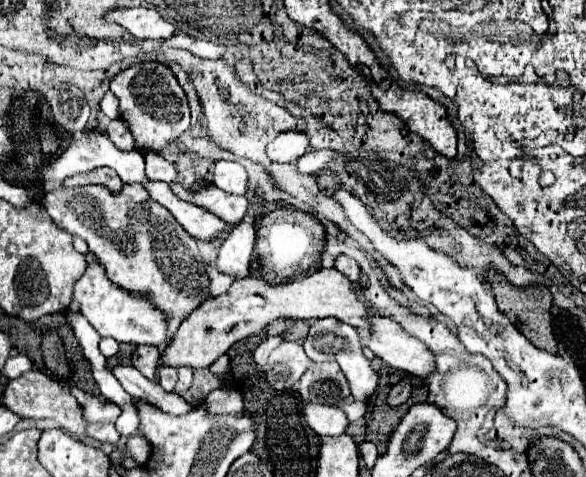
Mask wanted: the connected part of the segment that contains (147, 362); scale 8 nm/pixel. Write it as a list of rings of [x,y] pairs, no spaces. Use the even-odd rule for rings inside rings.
[[[138,345],[134,355],[132,355],[132,365],[148,379],[156,379],[156,367],[158,367],[158,347],[150,345]]]

